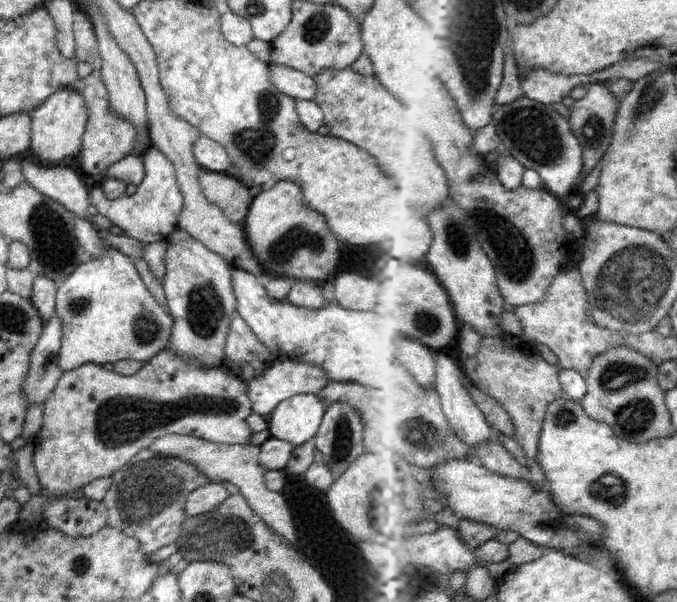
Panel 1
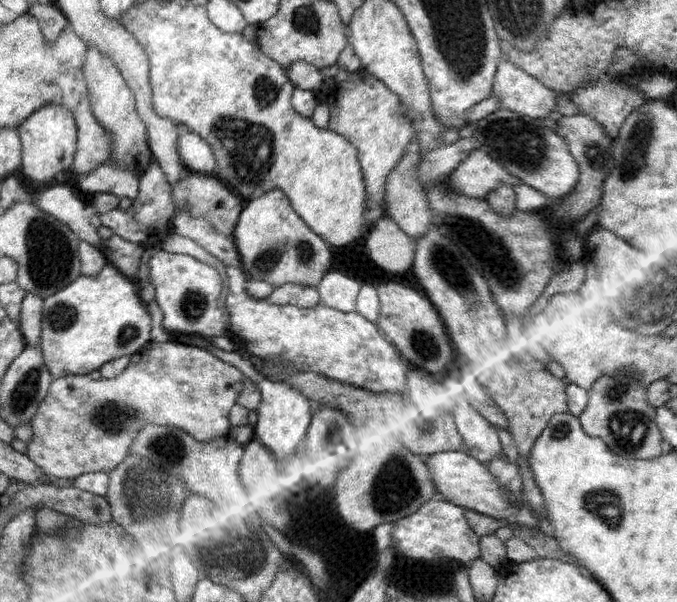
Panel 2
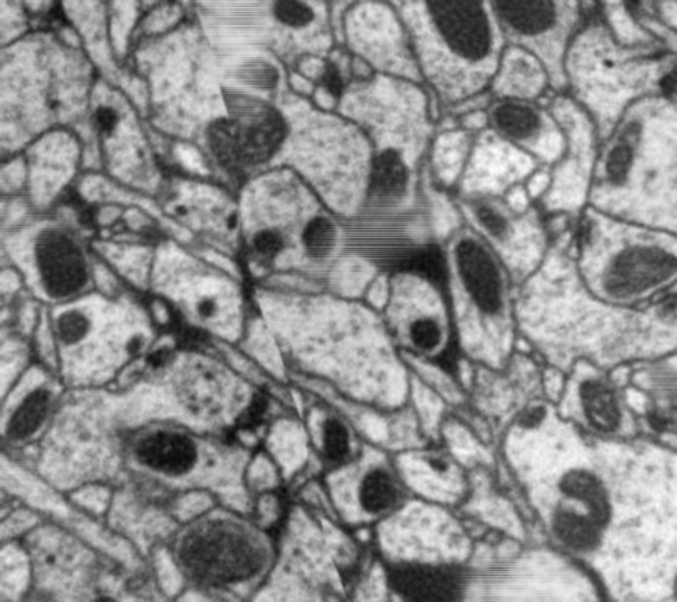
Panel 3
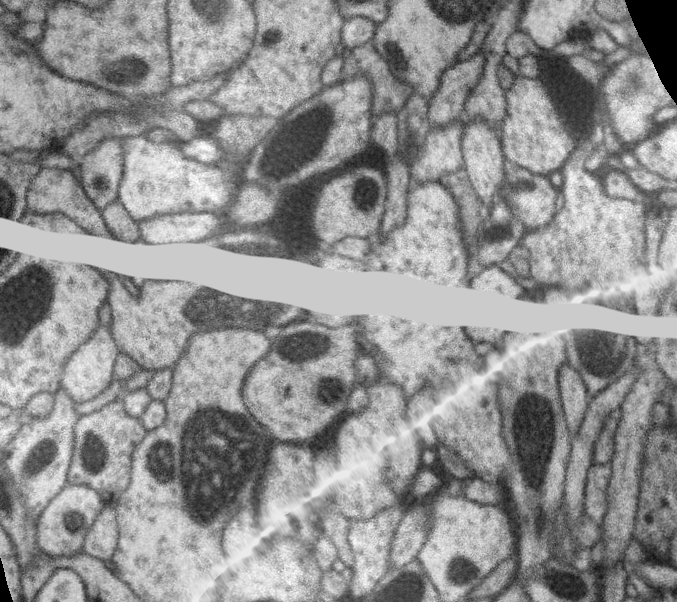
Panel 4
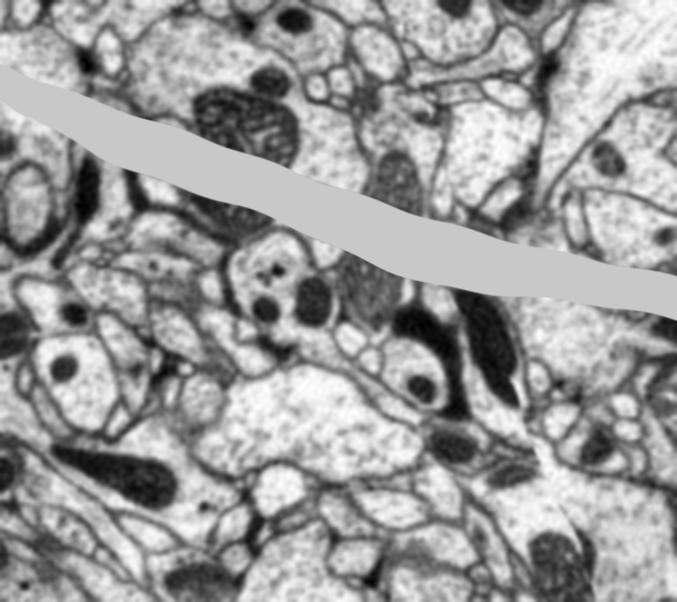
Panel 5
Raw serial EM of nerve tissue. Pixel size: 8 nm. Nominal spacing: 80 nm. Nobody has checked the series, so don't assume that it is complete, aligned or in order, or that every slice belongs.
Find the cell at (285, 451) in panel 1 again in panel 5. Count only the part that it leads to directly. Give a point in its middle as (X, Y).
(237, 526)

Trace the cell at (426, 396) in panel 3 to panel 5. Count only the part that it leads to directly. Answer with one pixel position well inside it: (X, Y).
(435, 482)

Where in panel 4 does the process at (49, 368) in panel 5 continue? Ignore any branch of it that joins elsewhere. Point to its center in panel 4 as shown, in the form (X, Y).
(464, 541)

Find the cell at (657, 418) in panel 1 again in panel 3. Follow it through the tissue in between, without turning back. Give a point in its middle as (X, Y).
(597, 406)

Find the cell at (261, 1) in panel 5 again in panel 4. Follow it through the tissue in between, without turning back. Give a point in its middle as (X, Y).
(68, 515)

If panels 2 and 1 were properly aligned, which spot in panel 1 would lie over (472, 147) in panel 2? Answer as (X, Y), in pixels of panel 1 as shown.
(486, 135)

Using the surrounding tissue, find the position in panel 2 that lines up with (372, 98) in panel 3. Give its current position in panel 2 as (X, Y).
(363, 112)

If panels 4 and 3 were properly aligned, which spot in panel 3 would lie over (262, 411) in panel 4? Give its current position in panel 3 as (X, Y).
(263, 185)

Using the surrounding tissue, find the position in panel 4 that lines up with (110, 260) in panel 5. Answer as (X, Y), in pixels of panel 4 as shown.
(343, 562)

